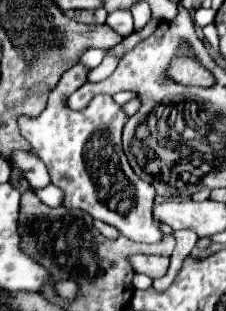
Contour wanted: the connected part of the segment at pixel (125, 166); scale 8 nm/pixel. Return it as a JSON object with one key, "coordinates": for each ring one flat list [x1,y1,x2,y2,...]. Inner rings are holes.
{"coordinates":[[84,64,66,70,52,90,46,110,36,118,20,118,20,132,46,164,52,184,64,190,66,208,78,208,92,218,108,222,134,242,160,242,162,232,152,216,156,190,134,174,122,150,122,128,128,122,128,114,108,95,96,96,80,112,66,106,66,98,86,84,88,74,90,68]]}

